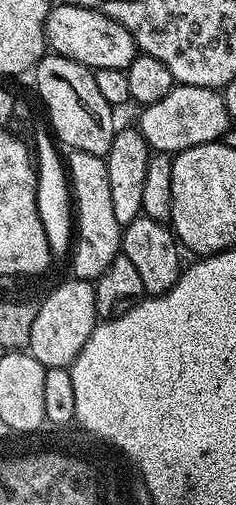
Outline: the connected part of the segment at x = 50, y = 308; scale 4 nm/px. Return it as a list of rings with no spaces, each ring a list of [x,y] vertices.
[[[87,279],[70,280],[61,282],[43,302],[40,300],[37,305],[29,352],[47,369],[70,366],[97,324],[92,282]]]

